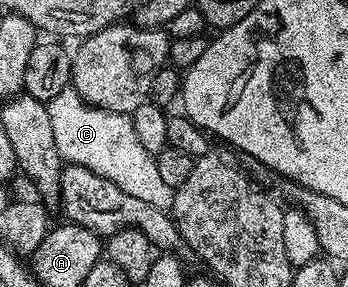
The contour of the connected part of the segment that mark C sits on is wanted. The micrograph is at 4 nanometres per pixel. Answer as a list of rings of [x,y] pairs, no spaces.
[[[71,87],[54,95],[54,99],[47,102],[47,107],[54,130],[54,143],[65,162],[90,167],[90,171],[110,179],[110,183],[118,183],[126,195],[142,199],[142,203],[150,203],[163,210],[171,206],[174,190],[170,183],[163,181],[155,156],[148,153],[142,143],[138,143],[129,114],[95,109],[93,105],[86,104],[78,91]]]

